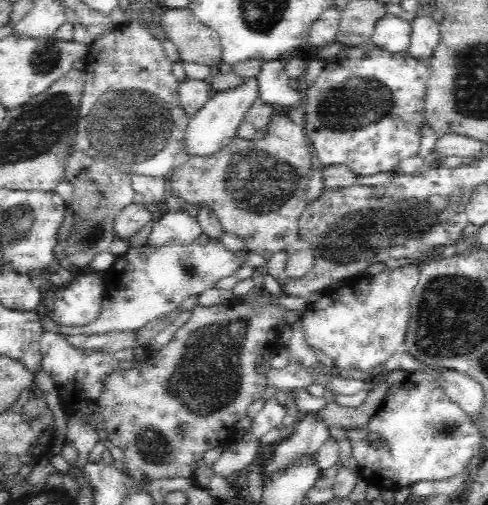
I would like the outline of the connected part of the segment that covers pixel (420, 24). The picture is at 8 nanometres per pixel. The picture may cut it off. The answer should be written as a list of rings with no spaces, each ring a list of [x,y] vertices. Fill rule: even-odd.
[[[418,16],[411,21],[410,55],[428,62],[440,42],[439,24],[428,16]]]

